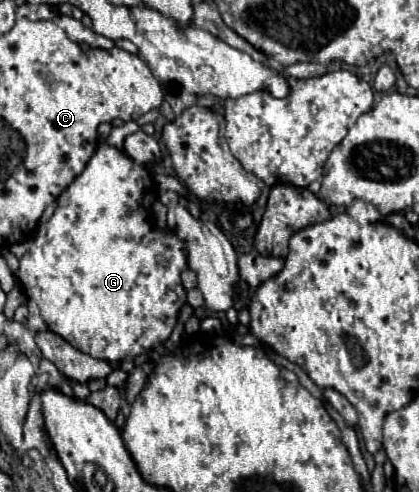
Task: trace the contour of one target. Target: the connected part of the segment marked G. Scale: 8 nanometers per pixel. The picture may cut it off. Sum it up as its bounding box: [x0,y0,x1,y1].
[18,143,188,363]

